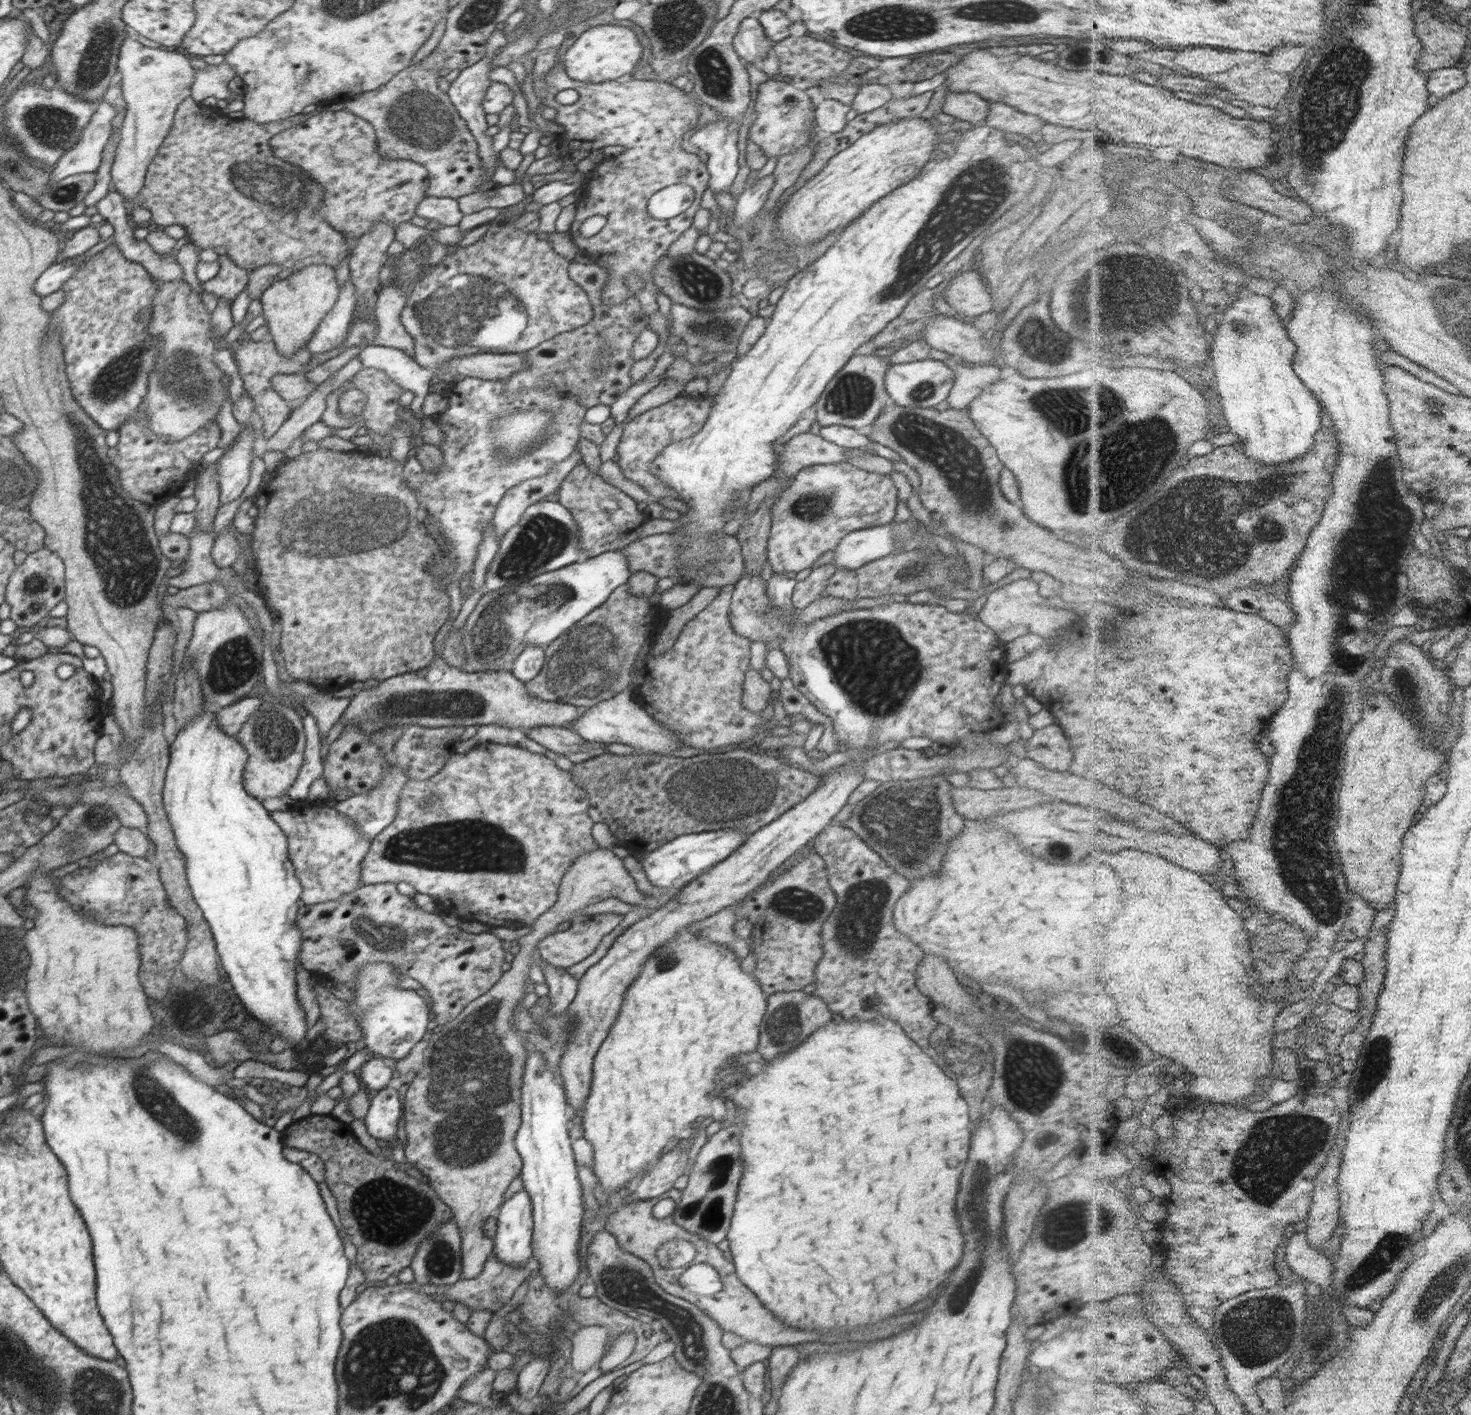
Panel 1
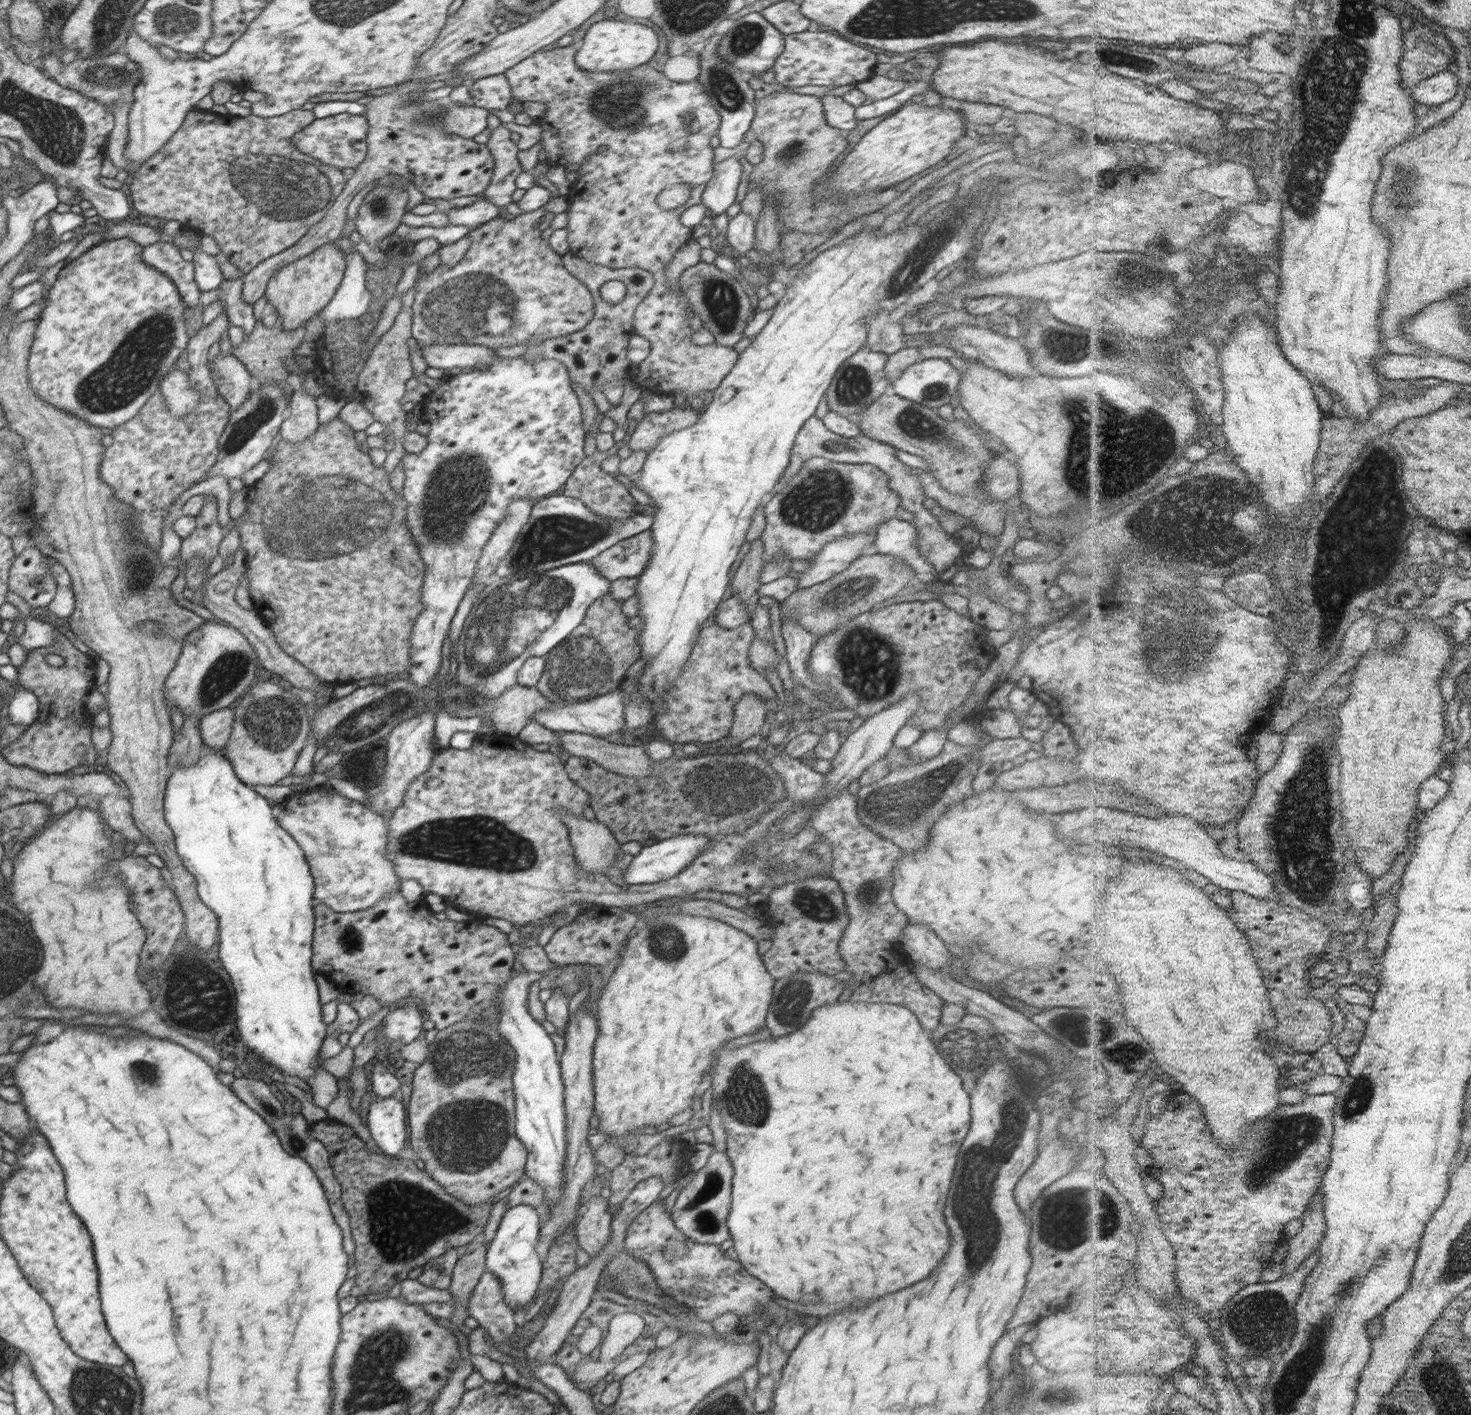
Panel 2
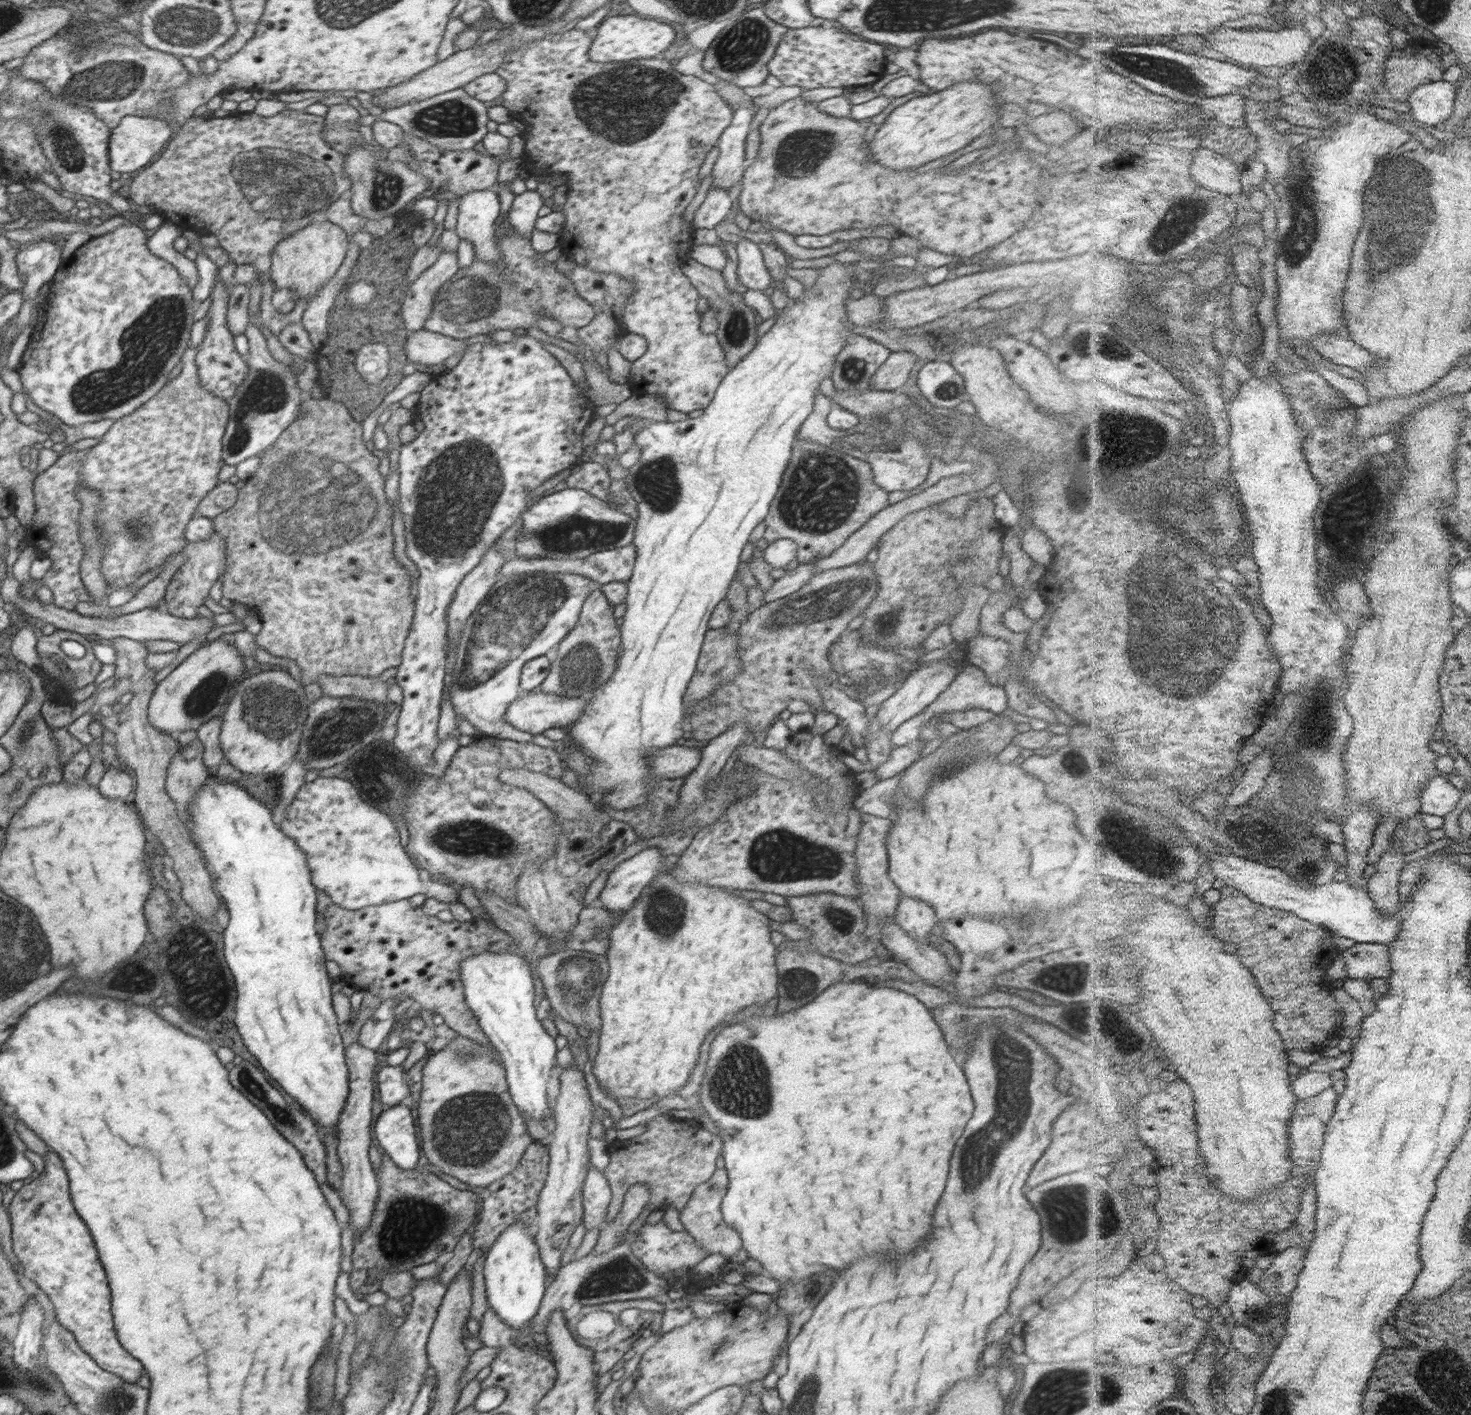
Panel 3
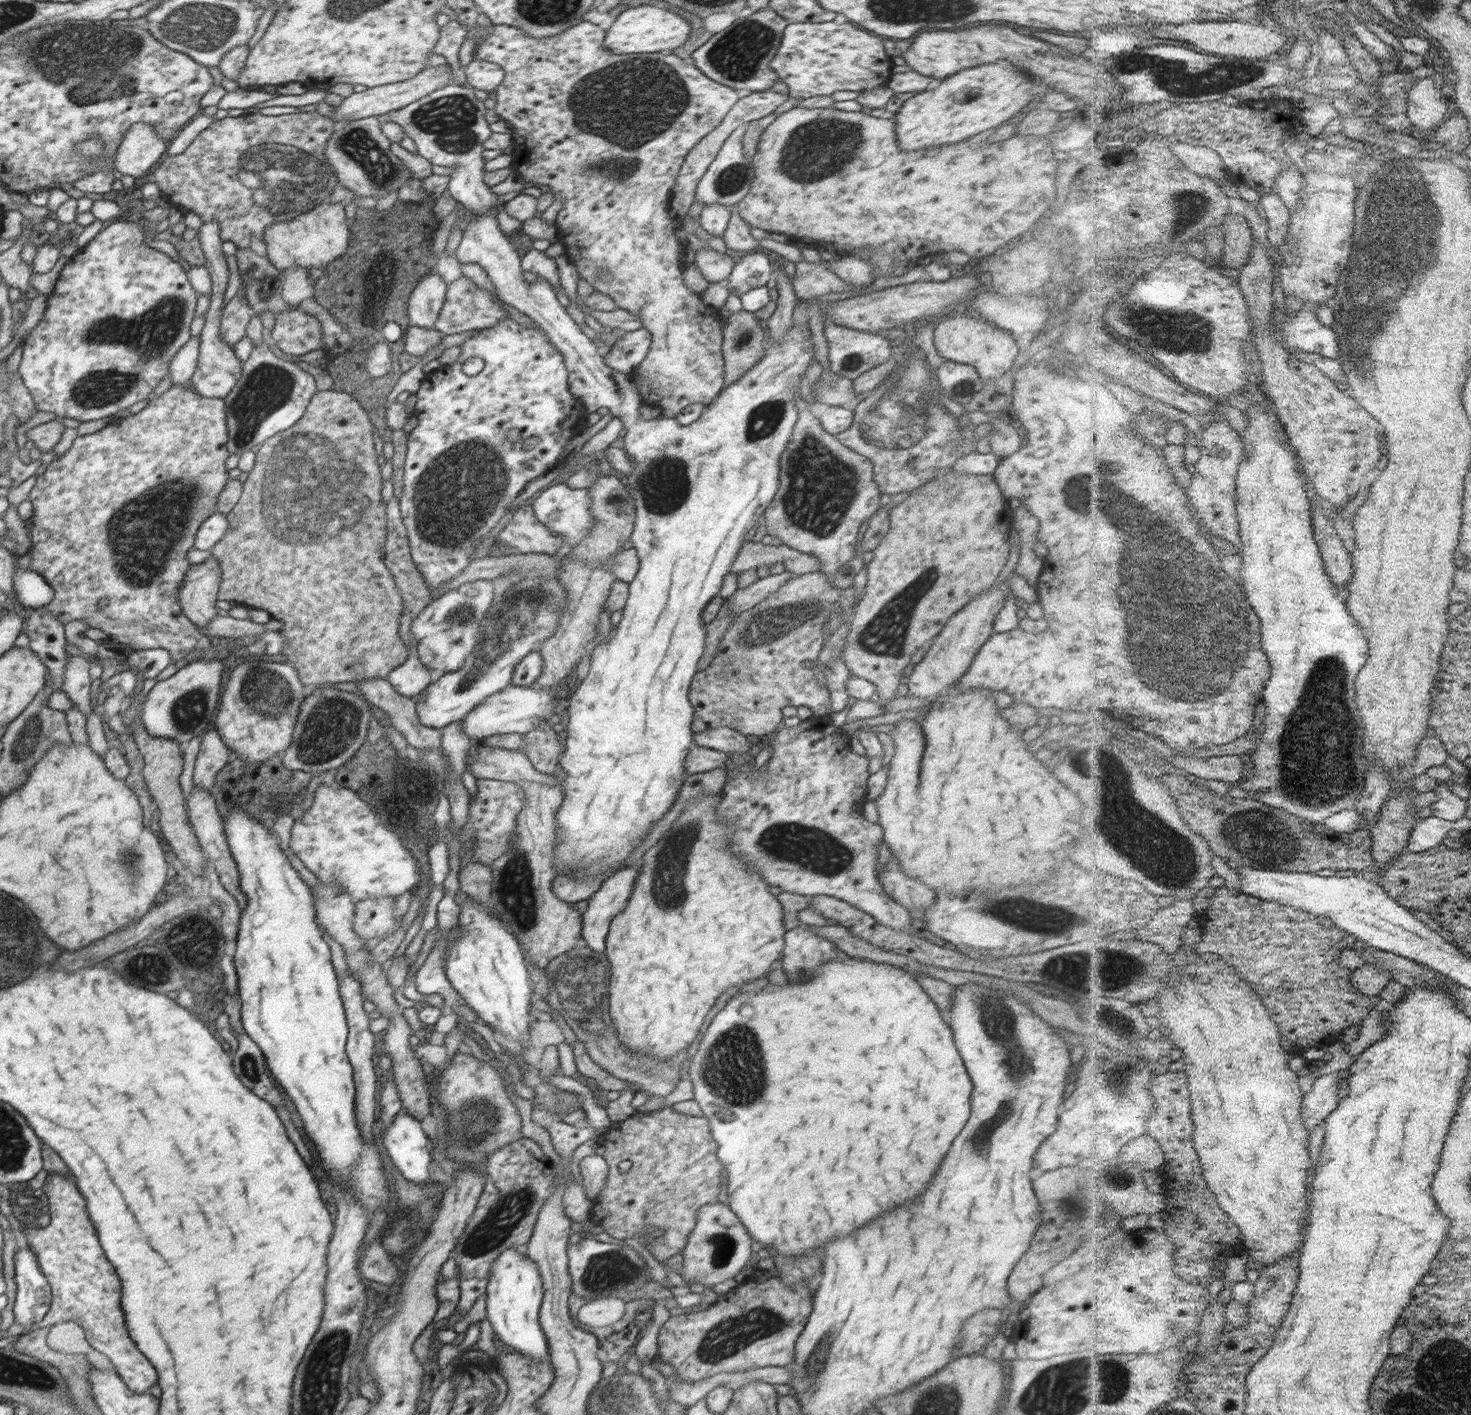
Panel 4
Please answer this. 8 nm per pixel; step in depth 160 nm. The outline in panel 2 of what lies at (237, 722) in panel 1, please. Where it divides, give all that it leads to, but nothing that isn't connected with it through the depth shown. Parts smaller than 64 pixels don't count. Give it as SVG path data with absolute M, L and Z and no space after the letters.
M226 707L200 719L198 725L204 746L222 749L228 743L235 719L235 707Z

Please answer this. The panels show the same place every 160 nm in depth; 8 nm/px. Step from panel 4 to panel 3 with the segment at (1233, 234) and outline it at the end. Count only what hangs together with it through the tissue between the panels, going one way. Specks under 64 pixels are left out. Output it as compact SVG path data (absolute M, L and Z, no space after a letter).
M1241 243L1234 246L1230 252L1231 264L1242 284L1252 288L1258 288L1264 284L1262 276L1262 260L1258 254L1258 248L1252 244Z

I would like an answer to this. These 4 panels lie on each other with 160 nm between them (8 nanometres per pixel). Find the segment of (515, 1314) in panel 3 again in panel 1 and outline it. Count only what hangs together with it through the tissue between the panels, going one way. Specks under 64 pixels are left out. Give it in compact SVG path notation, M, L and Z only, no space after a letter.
M524 1189L505 1201L497 1212L497 1235L490 1253L515 1267L534 1266L532 1212L531 1198Z

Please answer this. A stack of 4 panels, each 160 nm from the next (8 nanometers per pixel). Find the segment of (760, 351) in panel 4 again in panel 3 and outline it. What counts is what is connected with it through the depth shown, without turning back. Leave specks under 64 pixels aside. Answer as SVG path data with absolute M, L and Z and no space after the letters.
M689 258L684 262L682 272L696 287L699 296L706 298L709 308L716 310L716 320L719 325L715 335L724 349L728 367L732 368L755 347L756 341L759 339L756 335L759 324L758 315L753 308L745 303L742 293L735 292L728 287L728 283L720 271L712 270L712 268L703 266L696 260Z

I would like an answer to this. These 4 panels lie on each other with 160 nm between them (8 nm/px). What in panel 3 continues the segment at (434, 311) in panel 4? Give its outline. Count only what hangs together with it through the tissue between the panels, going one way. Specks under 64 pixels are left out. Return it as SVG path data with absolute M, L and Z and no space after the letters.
M442 251L438 260L412 283L401 306L408 333L412 334L423 328L425 320L432 312L433 300L439 288L458 271L457 252Z

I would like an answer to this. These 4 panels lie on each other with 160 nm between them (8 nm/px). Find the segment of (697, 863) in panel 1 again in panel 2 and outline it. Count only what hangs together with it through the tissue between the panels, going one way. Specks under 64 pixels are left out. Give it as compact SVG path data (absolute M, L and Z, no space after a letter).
M683 833L664 838L652 846L645 846L640 853L634 856L628 869L624 871L623 878L626 879L628 884L650 884L672 879L672 877L684 871L687 865L695 859L695 856L705 850L711 839L711 837L700 833Z

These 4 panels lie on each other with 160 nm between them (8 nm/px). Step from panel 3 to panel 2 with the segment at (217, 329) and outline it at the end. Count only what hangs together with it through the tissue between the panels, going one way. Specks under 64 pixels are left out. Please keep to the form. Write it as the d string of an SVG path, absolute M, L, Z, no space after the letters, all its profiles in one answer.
M220 352L212 361L212 371L208 374L213 378L219 394L224 401L236 410L250 396L250 382L252 382L251 373L231 352Z

